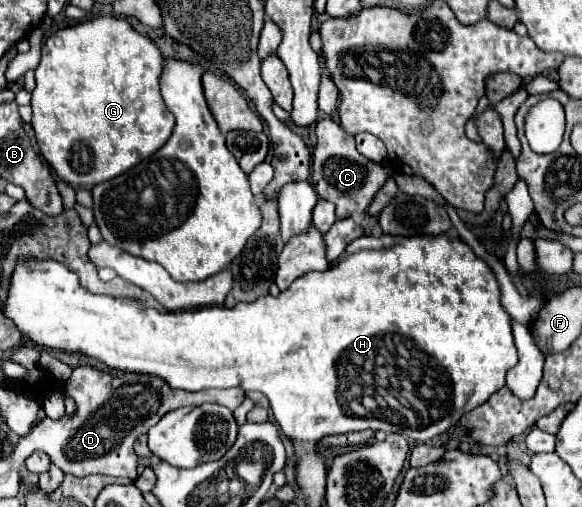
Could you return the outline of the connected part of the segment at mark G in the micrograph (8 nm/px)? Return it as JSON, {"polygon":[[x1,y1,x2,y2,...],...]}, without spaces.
{"polygon":[[99,16,95,20,87,20,69,28,61,28,55,34,51,34,41,50,41,62,35,70,35,90,33,90,33,98,31,98,31,108,33,108,33,130,35,130,35,138,41,150,41,156,49,162,49,166,57,172,57,176,61,180,65,180,67,184,75,186,75,188,93,188,101,182,107,182,127,170,131,170,135,164,139,164,143,158,155,154,171,136,173,126,175,126,175,116,165,108,161,92,159,92,159,76,163,70,163,54,159,52,159,48,145,36,141,36,139,32,135,32,129,22,115,18,115,16]]}

